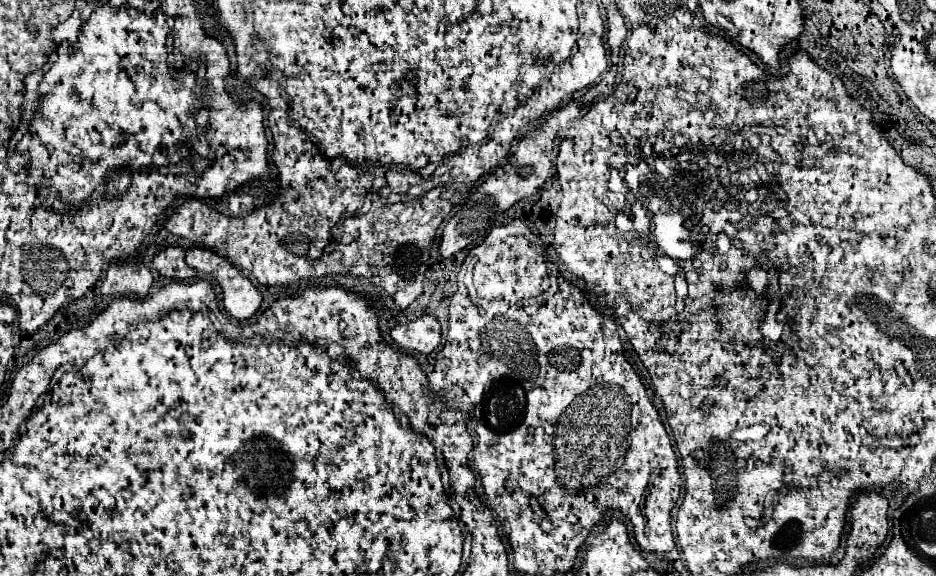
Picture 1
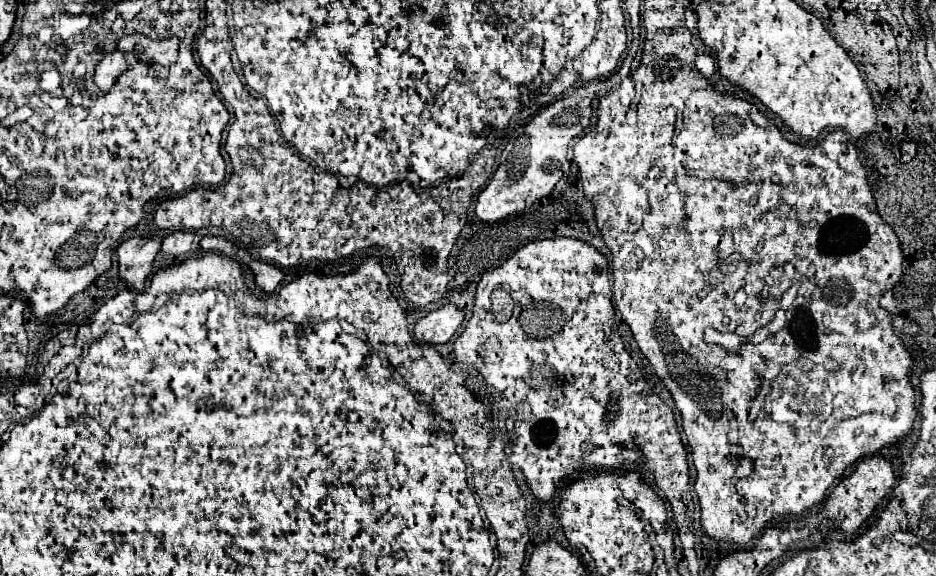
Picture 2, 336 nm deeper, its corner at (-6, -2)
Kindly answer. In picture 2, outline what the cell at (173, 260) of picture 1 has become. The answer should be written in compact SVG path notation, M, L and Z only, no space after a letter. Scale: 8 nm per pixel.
M172 232L162 240L162 252L168 256L192 256L200 252L200 240L198 232Z

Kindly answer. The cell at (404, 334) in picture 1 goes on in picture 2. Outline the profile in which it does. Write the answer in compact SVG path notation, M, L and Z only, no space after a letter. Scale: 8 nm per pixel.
M446 304L430 312L428 316L420 318L416 322L414 336L416 340L426 344L444 344L460 330L462 322L464 322L464 310L454 304Z

